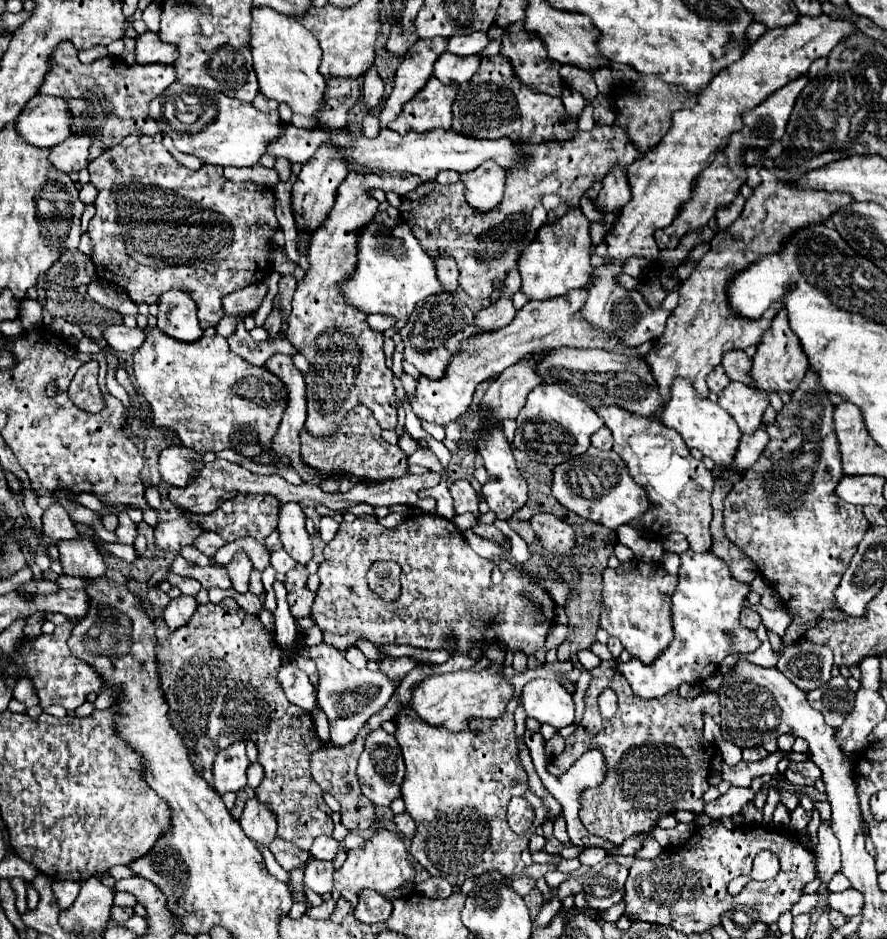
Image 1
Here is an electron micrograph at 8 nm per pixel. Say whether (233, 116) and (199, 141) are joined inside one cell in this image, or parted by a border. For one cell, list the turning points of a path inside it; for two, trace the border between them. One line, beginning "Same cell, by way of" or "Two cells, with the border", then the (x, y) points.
Same cell, by way of (217, 128)

